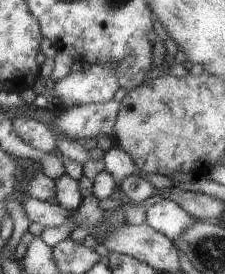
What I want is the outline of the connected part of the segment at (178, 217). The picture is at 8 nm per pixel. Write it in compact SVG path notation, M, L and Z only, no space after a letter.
M168 199L159 200L157 204L150 206L146 213L144 225L173 242L183 234L183 230L187 230L195 222L195 218L189 212L185 212L177 202Z

